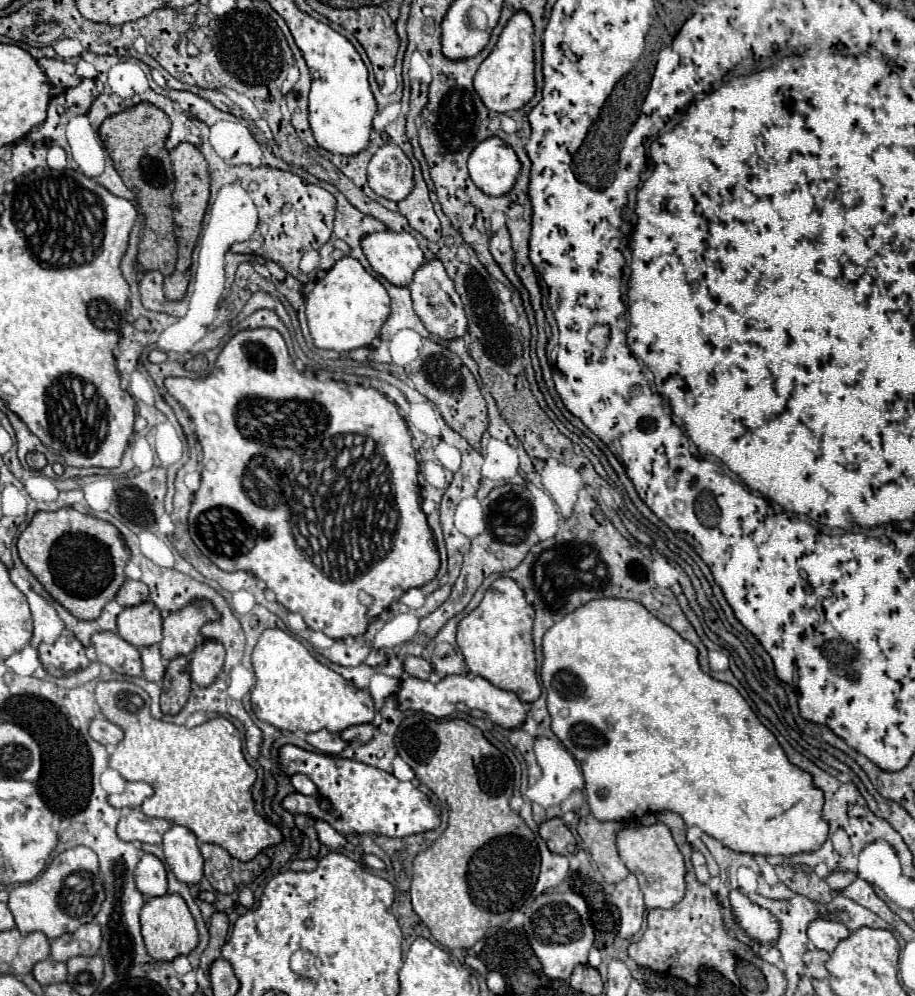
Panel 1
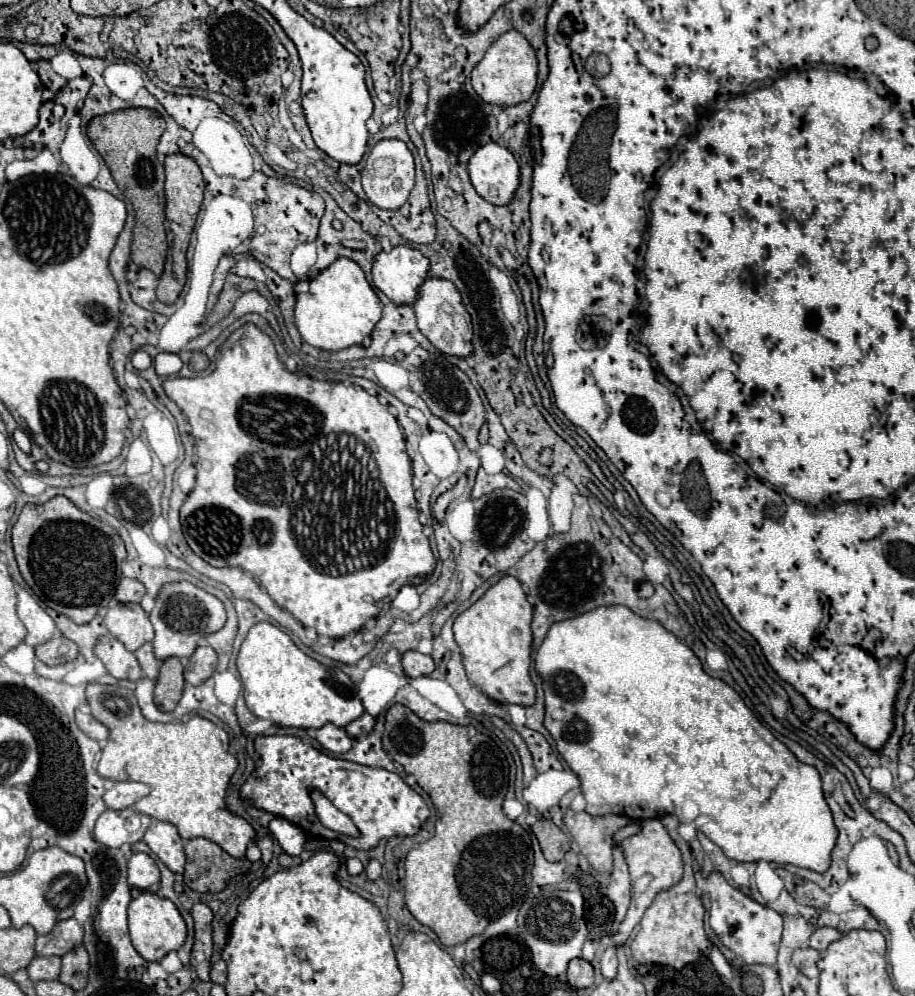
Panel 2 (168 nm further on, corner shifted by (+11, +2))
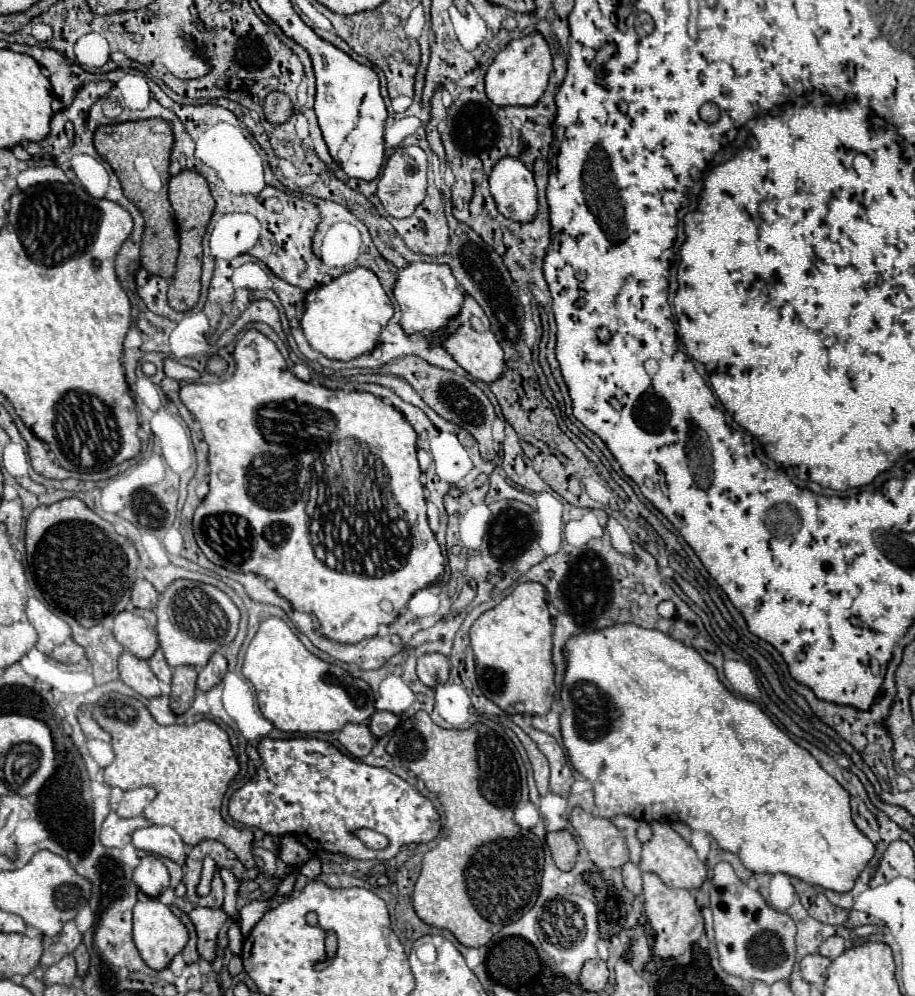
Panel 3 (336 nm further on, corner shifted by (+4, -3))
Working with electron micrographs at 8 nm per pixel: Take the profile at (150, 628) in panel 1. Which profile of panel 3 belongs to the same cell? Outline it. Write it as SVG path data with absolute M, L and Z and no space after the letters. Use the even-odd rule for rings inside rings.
M122 611L114 617L114 637L138 659L150 659L158 647L156 615L152 611Z

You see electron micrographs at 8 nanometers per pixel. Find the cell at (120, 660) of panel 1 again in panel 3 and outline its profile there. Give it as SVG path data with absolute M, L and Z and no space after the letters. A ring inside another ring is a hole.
M122 651L122 655L118 657L118 671L120 671L120 679L128 687L138 691L142 697L160 695L158 679L152 673L150 665L146 661L134 657L130 651Z

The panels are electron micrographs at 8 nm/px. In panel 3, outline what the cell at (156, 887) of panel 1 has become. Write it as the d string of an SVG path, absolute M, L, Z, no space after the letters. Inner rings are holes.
M146 855L140 859L140 865L134 869L134 883L148 897L158 897L162 891L168 889L170 883L168 869L160 859Z

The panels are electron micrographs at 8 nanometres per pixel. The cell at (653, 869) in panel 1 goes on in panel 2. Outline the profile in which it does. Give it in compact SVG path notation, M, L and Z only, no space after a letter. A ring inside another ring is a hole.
M657 818L643 820L641 832L631 836L631 838L627 838L627 840L623 840L621 848L623 848L623 852L627 856L627 864L629 864L629 872L631 872L631 906L627 910L625 920L615 930L615 934L609 936L609 948L605 950L605 954L601 958L601 972L603 972L603 976L607 980L613 980L617 976L617 948L623 946L625 940L631 936L631 932L639 924L643 912L651 906L655 894L661 892L661 890L669 890L683 876L681 850L675 846L675 842L667 834L665 826ZM647 876L651 876L651 878L647 878Z

